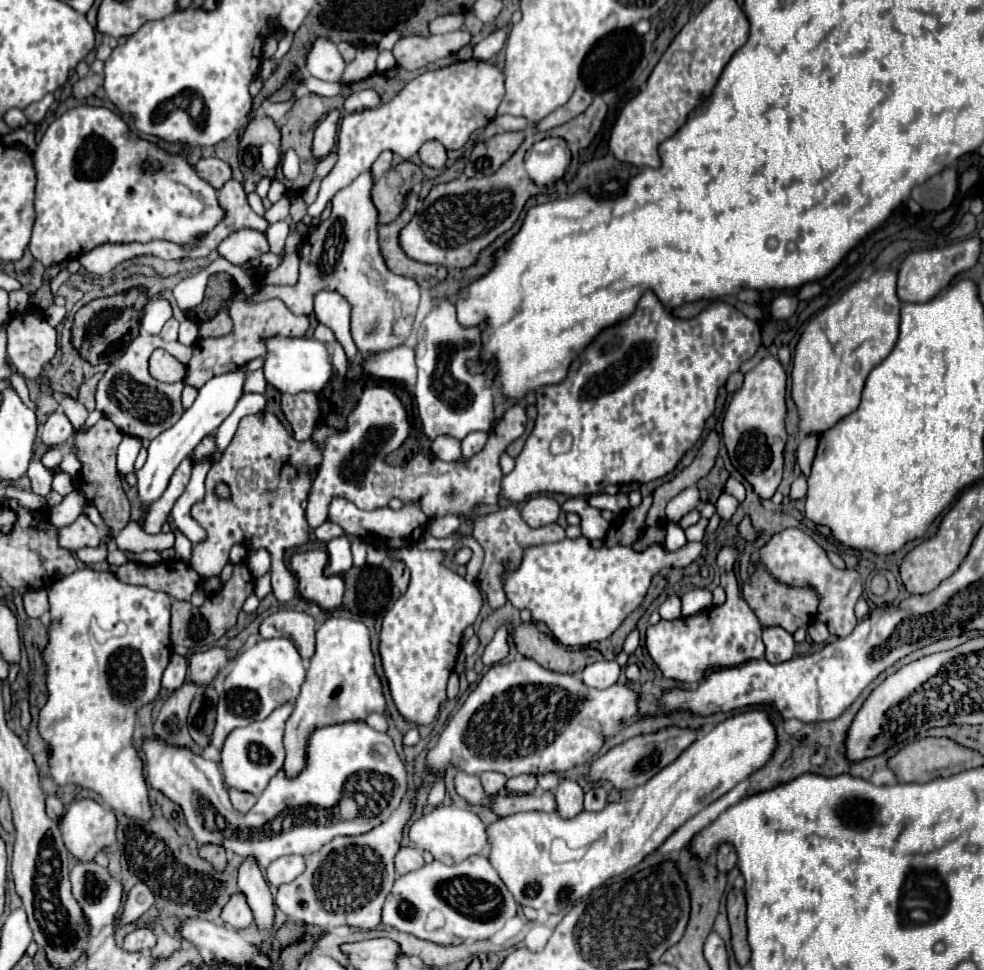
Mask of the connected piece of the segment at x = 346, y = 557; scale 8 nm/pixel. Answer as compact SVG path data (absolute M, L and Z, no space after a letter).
M345 536L333 538L327 542L327 552L329 552L329 572L331 574L343 574L351 568L351 548L349 540Z

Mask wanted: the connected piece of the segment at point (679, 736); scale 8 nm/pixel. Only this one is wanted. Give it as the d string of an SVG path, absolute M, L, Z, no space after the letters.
M667 728L657 734L637 736L631 738L615 748L611 748L605 756L597 758L589 768L589 782L611 782L617 790L631 790L635 786L645 784L649 778L653 778L657 772L661 772L667 764L671 764L691 742L695 740L693 730L681 730L681 728Z

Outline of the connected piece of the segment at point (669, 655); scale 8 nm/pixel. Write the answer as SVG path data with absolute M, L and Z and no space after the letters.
M733 570L721 574L721 586L727 592L723 606L707 608L695 616L677 618L671 622L659 620L659 624L647 628L647 650L665 678L693 684L703 678L703 672L709 666L735 666L745 660L765 656L765 646L761 640L763 628L749 604L741 598Z

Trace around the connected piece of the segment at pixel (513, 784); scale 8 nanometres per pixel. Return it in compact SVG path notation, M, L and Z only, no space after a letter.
M521 774L507 780L507 792L509 794L531 794L537 786L537 778L533 774Z

